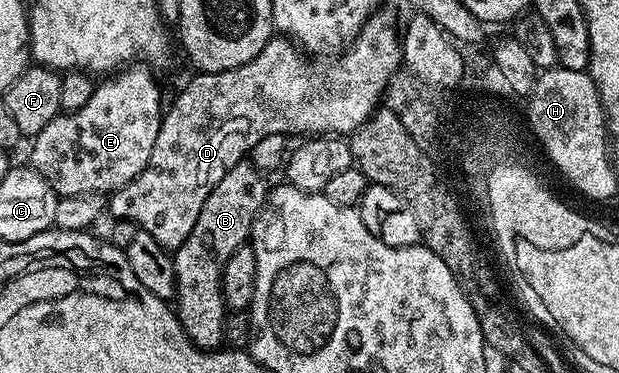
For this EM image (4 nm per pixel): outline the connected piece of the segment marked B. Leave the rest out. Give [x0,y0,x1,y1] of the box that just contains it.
[173,161,269,350]

